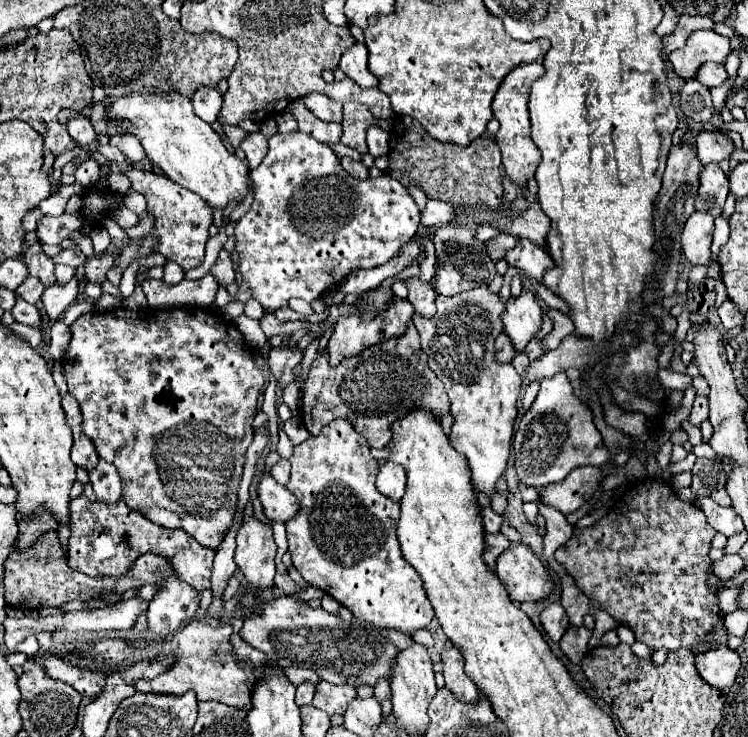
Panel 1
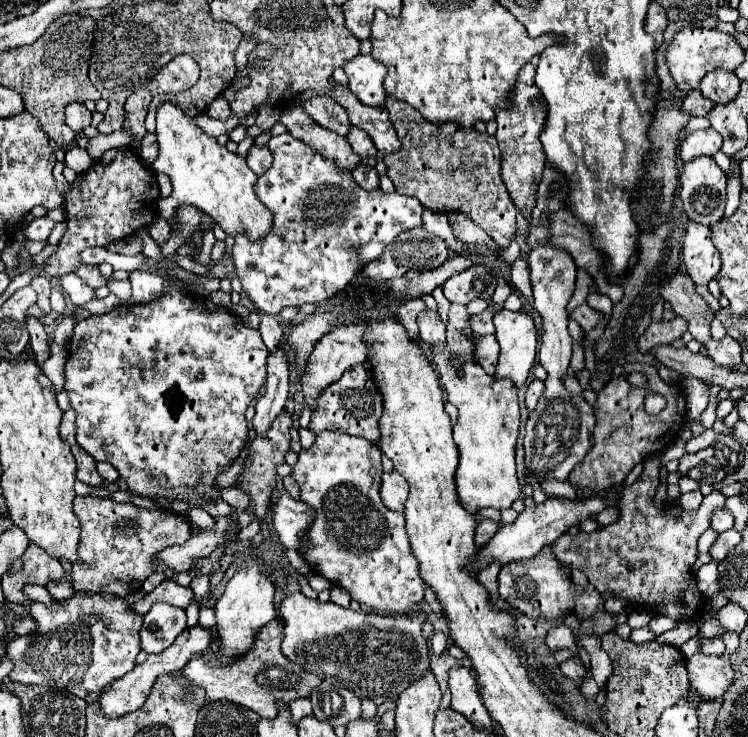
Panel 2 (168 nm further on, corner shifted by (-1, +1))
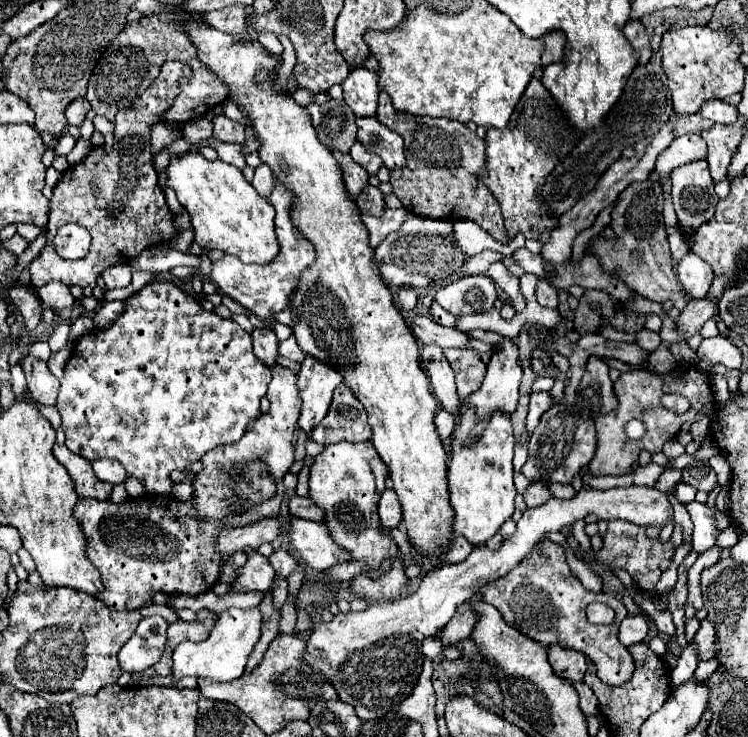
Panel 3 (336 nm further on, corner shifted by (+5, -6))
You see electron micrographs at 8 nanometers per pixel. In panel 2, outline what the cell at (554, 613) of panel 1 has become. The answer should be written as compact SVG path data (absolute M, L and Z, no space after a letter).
M558 624L558 626L554 626L554 628L548 632L546 644L548 644L548 648L550 648L550 652L554 654L554 658L556 658L558 664L578 654L578 652L576 652L576 644L574 644L574 634L572 634L572 630L570 630L568 626L564 626L564 624Z

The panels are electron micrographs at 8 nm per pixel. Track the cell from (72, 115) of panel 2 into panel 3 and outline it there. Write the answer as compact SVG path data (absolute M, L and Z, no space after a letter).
M78 97L74 99L68 109L66 109L66 119L70 125L80 125L86 119L86 113L90 111L90 103L86 101L86 97Z

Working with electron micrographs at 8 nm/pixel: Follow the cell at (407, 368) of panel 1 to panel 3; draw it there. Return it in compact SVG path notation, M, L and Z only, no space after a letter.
M340 385L334 391L328 415L314 429L312 441L320 445L332 445L340 441L350 441L350 443L370 441L370 437L372 429L368 425L362 403L354 399L354 395L346 389L346 385Z

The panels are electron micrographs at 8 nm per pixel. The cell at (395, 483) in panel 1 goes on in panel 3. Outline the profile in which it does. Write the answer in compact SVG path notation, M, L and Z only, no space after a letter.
M386 489L380 497L380 503L378 503L378 517L380 517L380 523L382 527L396 527L402 519L402 509L400 509L400 501L396 497L394 491Z

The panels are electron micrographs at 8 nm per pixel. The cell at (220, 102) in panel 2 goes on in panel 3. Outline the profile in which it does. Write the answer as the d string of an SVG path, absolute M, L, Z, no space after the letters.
M218 115L214 119L214 137L224 143L244 143L244 125L238 121L232 121L224 115Z

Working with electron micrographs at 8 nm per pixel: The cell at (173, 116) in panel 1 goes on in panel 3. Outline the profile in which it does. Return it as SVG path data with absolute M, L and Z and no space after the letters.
M200 153L172 155L168 185L176 191L178 201L186 207L194 227L194 241L202 251L218 249L236 255L242 263L268 265L280 251L274 233L274 207L260 197L244 179L242 171L224 161L206 161Z

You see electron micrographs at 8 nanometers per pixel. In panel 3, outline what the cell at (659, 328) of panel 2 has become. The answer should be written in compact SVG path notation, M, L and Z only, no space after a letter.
M704 297L704 299L694 299L694 301L688 301L686 309L680 313L678 317L678 329L686 335L686 337L692 337L694 333L700 331L700 327L712 319L714 315L718 313L718 305L710 299L710 297Z

